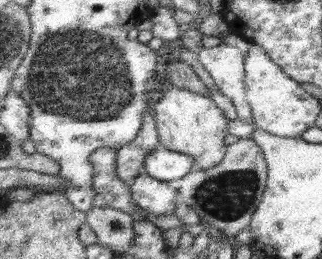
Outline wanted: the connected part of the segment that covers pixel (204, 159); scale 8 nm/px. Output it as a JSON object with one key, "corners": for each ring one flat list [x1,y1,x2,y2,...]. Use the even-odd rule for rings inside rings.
{"corners":[[167,83,152,111,163,146,195,157,196,170,212,169,224,161,229,150,226,137,230,133,230,121,210,96]]}

